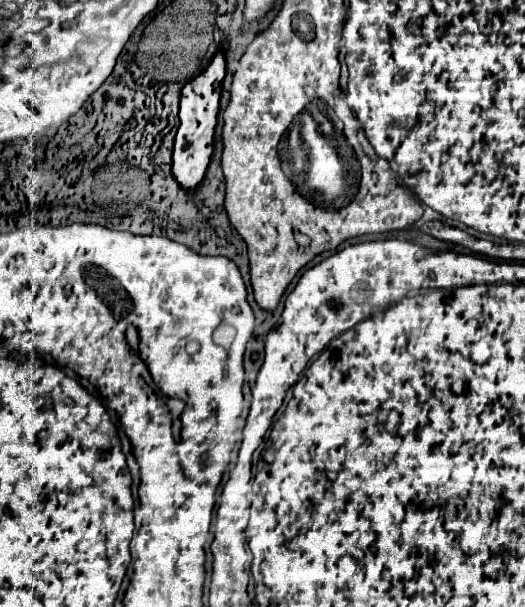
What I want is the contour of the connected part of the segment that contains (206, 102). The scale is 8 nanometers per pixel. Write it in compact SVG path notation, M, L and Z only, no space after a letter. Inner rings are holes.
M218 53L210 65L200 73L196 75L190 83L186 83L186 87L182 89L182 101L180 101L180 127L178 127L178 133L176 133L176 143L174 143L174 157L172 157L172 175L176 179L176 183L184 189L184 191L194 191L200 181L204 179L206 175L206 169L208 169L208 163L210 163L210 157L214 153L214 127L216 127L216 117L218 117L218 103L220 103L220 89L222 89L222 79L226 73L220 73L220 65L224 65L226 69L226 63L224 63L224 55Z

